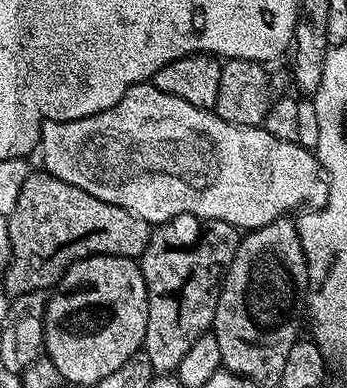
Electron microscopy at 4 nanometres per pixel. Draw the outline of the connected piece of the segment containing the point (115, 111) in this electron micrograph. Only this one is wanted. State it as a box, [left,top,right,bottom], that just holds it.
[40,82,320,230]

